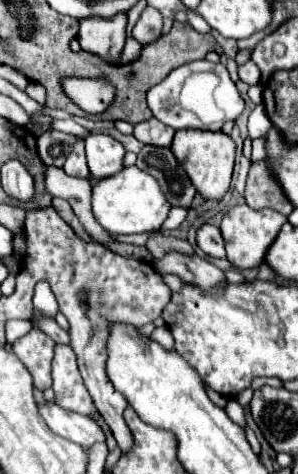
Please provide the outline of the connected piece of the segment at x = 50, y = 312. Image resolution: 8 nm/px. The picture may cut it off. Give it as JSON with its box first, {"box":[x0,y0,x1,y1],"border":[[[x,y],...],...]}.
{"box":[33,282,57,318],"border":[[[39,282],[35,286],[33,316],[39,318],[39,314],[41,314],[41,318],[55,318],[55,314],[57,314],[57,302],[55,302],[55,296],[47,282]]]}

